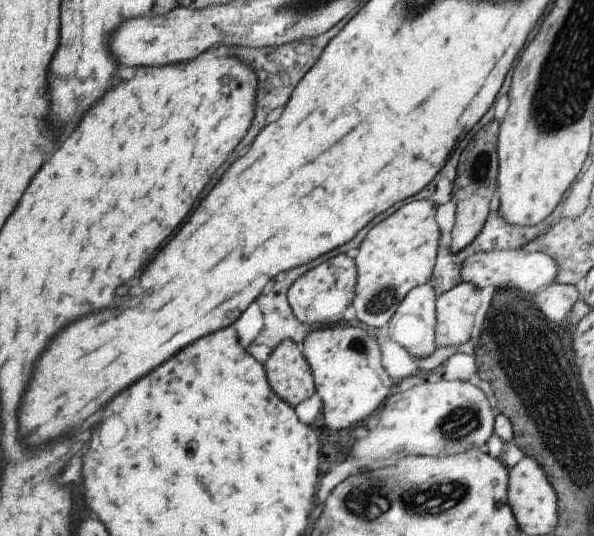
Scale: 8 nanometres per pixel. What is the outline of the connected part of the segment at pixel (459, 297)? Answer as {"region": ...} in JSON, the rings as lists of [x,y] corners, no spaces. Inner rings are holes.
{"region":[[[458,283],[435,300],[435,343],[455,347],[470,338],[474,315],[480,306],[480,290],[472,283]]]}

